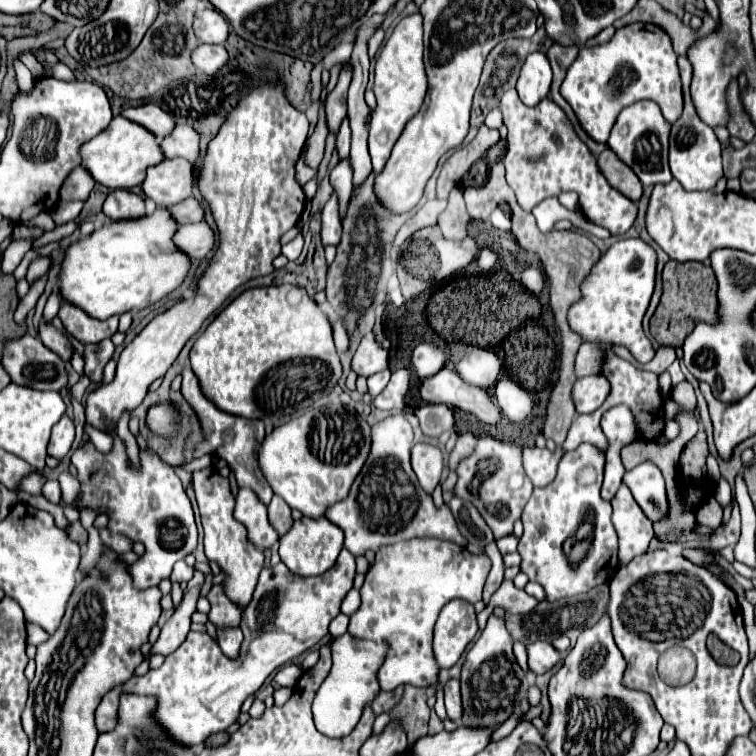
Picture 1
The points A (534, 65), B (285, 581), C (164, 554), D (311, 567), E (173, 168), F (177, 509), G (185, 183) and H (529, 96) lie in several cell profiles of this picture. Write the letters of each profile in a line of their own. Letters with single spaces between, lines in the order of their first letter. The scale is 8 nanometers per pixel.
A H
B
C F
D
E G

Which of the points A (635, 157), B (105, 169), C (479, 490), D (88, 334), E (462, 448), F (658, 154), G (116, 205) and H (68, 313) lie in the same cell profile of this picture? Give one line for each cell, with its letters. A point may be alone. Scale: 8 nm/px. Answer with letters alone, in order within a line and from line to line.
A F
B
C
D H
E
G

